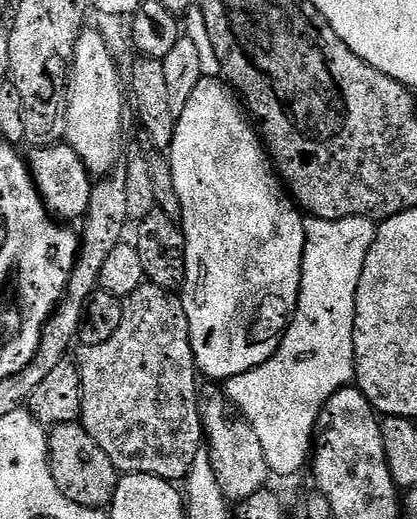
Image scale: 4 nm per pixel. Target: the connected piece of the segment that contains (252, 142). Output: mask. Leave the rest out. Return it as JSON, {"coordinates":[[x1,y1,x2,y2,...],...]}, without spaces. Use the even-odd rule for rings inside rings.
{"coordinates":[[219,77,203,78,196,90,192,90,184,112,176,118,174,140,168,149,168,159,172,166,172,182,176,182,176,194,180,194,182,211,182,233,186,239,186,281,182,284,180,295,190,327,191,350,197,364,197,371,210,382,225,382,233,376,244,374,272,358,282,341,282,335,298,308,300,294,300,274,306,241,306,220,289,192,286,191,267,151,261,135,252,123,239,95]]}

